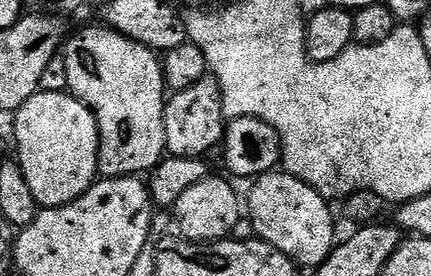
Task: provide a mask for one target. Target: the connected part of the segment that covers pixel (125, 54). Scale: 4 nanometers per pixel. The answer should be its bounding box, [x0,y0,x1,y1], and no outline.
[61,28,165,176]

